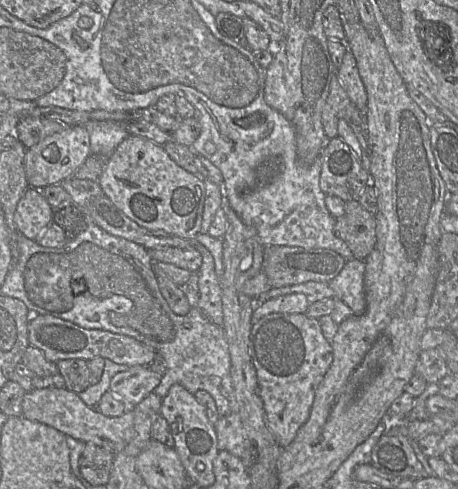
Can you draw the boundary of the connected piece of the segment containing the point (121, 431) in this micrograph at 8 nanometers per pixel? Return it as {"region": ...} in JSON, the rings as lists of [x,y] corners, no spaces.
{"region":[[[47,387],[26,392],[22,400],[22,416],[48,425],[74,439],[108,448],[114,453],[122,450],[132,438],[132,408],[121,416],[108,417],[86,405],[78,394],[65,387]]]}

